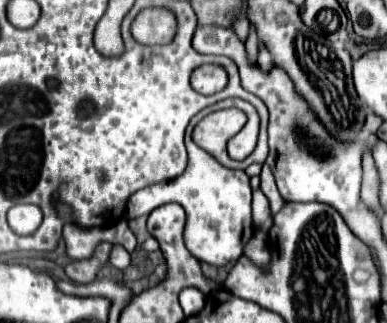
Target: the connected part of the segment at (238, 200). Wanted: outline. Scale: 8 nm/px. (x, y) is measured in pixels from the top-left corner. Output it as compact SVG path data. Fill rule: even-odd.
M227 98L227 100L221 100L213 106L207 106L197 116L193 116L189 126L187 126L187 134L185 134L185 144L187 144L187 152L189 152L187 170L173 180L165 180L137 190L127 202L127 218L147 216L157 206L167 204L167 202L181 204L183 210L187 212L187 226L185 226L185 246L187 246L187 250L197 260L213 264L213 266L225 266L231 260L237 262L243 254L245 242L253 234L251 188L249 188L249 176L243 170L229 170L229 168L221 166L209 152L195 146L195 142L191 140L191 132L193 132L195 124L201 118L205 118L207 114L211 114L215 110L231 108L231 106L237 106L247 114L247 124L233 138L257 138L259 116L257 116L257 110L249 102L237 100L237 98Z

